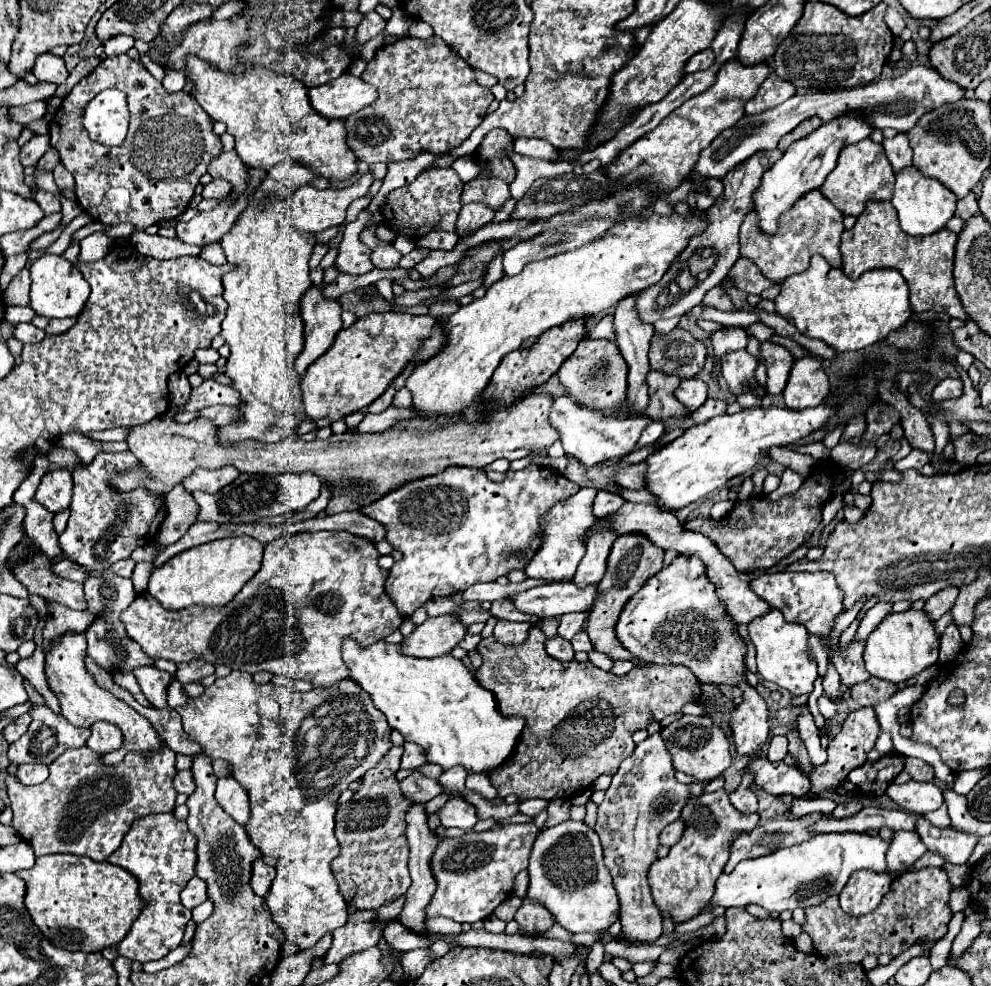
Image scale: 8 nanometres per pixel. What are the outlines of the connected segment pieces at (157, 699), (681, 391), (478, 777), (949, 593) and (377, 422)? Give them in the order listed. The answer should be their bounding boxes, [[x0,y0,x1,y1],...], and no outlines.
[[133,666,173,708],[675,378,707,412],[465,774,497,798],[923,588,959,622],[355,406,411,432]]

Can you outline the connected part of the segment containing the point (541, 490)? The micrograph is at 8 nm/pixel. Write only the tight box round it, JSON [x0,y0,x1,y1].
[363,464,579,614]

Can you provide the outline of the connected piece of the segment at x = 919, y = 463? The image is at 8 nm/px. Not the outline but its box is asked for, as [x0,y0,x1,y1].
[895,450,929,472]

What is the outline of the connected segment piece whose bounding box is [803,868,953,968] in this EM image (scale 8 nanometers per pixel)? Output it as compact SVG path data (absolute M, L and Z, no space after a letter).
M925 868L919 872L905 872L893 880L891 890L883 896L879 908L867 916L845 916L839 906L837 896L829 896L823 904L805 908L807 924L803 930L813 938L817 954L827 960L827 968L841 964L857 964L865 954L883 954L889 952L899 956L919 938L925 938L929 944L947 934L947 924L951 920L949 910L949 892L951 884L943 868Z

